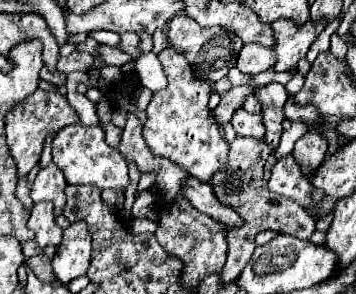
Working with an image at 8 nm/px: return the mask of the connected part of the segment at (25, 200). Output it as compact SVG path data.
M24 176L22 180L18 180L16 196L18 196L18 200L20 200L28 210L34 206L34 202L30 200L30 182L28 182L28 178L26 178L26 176Z

